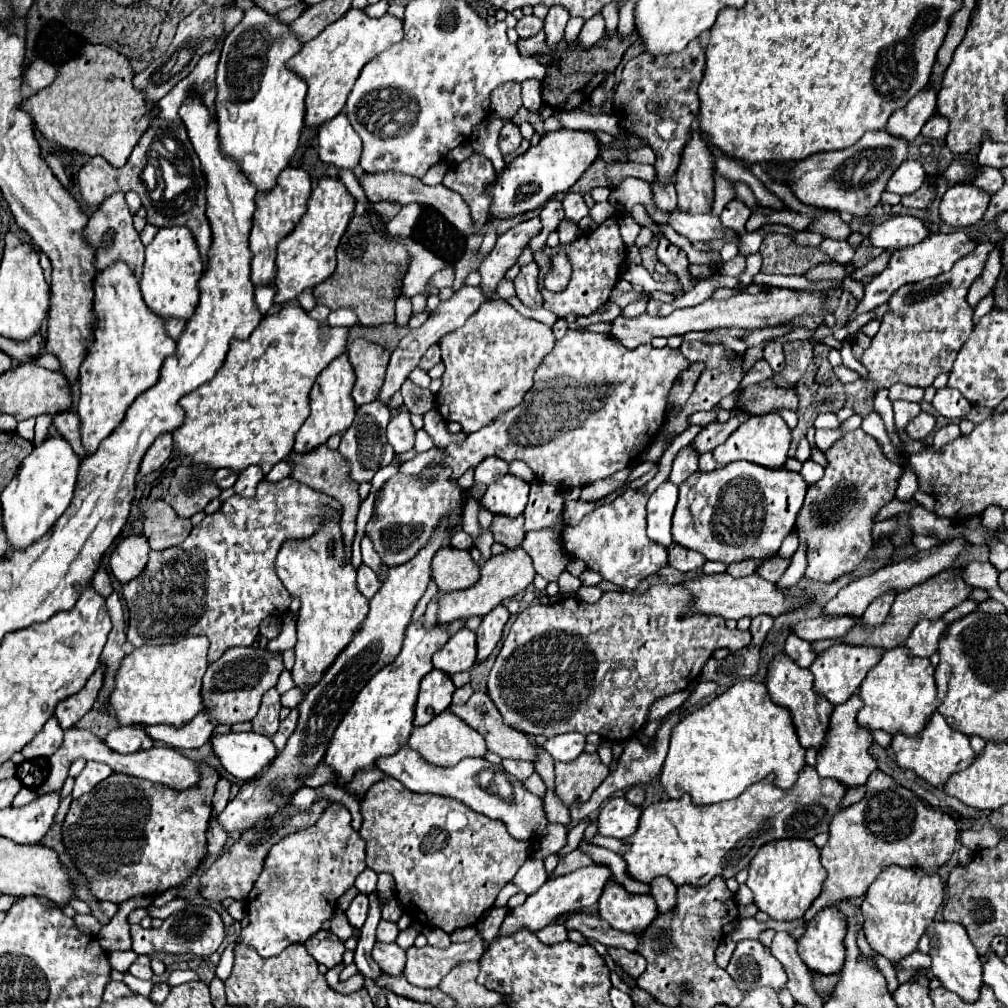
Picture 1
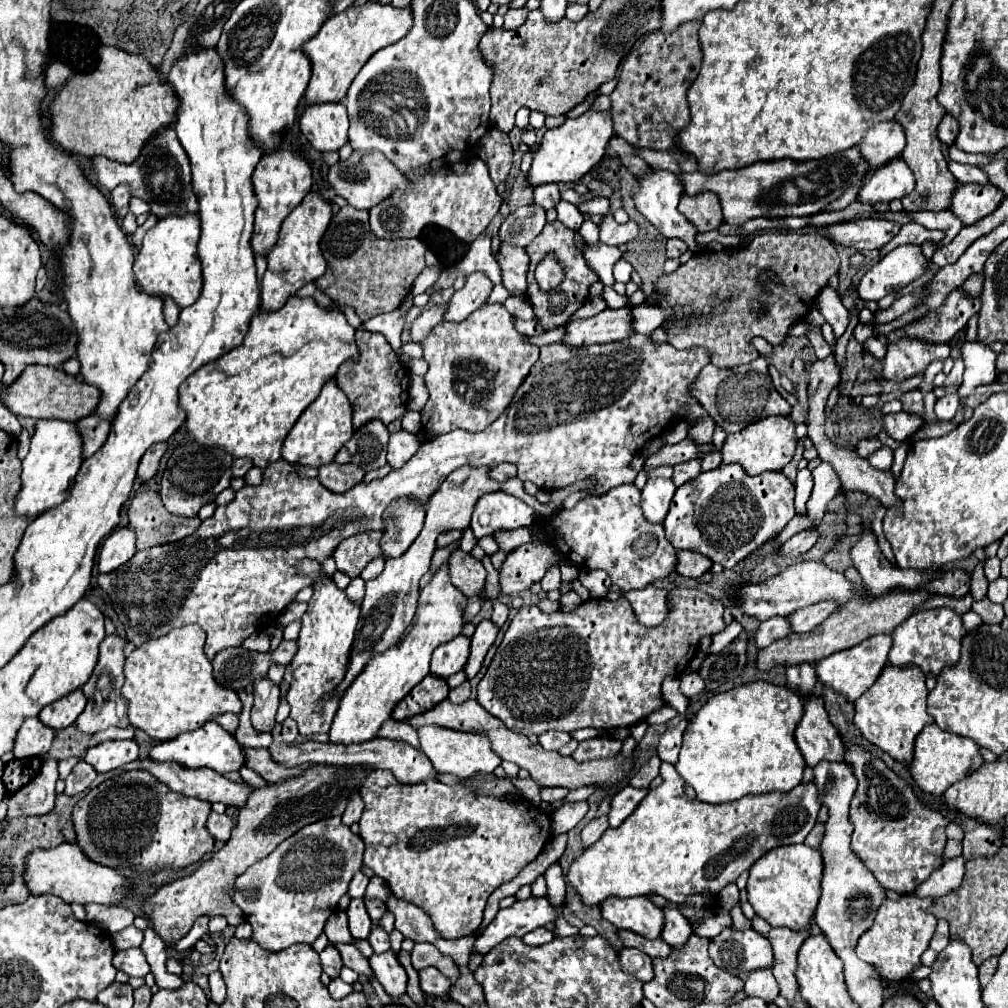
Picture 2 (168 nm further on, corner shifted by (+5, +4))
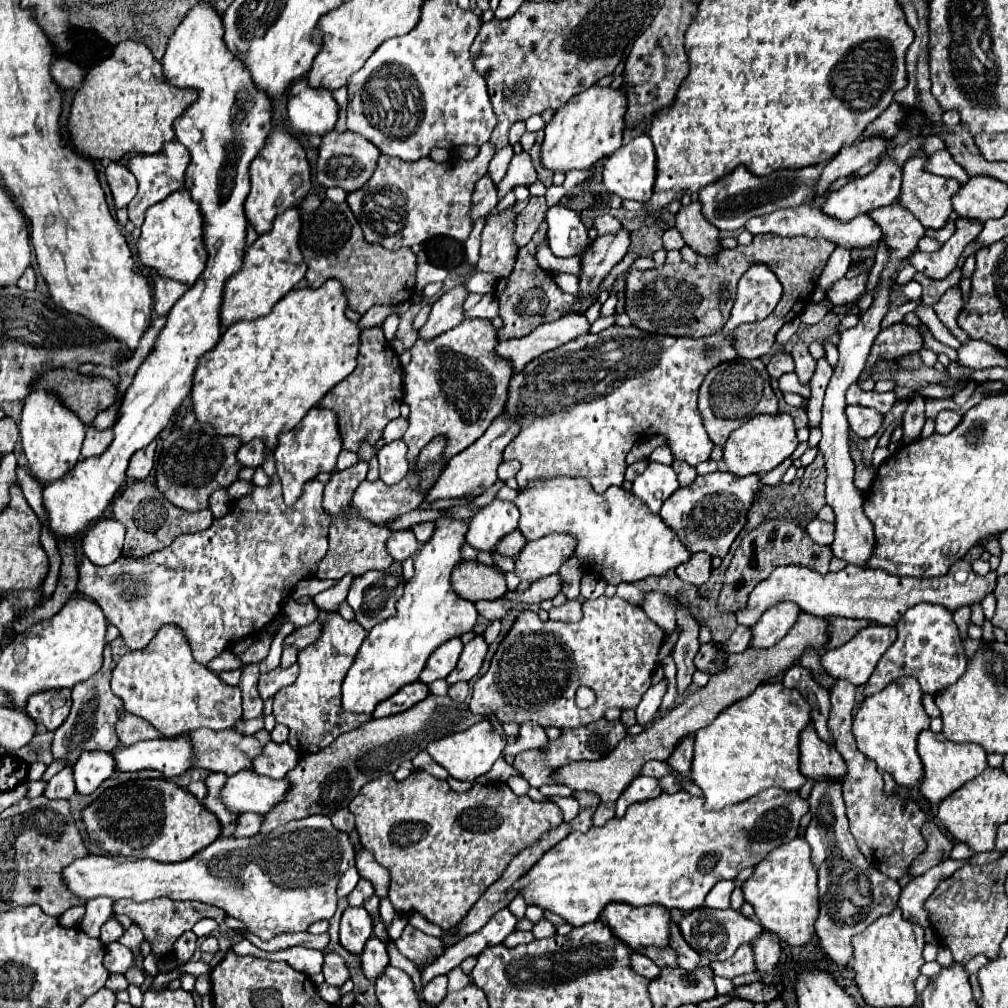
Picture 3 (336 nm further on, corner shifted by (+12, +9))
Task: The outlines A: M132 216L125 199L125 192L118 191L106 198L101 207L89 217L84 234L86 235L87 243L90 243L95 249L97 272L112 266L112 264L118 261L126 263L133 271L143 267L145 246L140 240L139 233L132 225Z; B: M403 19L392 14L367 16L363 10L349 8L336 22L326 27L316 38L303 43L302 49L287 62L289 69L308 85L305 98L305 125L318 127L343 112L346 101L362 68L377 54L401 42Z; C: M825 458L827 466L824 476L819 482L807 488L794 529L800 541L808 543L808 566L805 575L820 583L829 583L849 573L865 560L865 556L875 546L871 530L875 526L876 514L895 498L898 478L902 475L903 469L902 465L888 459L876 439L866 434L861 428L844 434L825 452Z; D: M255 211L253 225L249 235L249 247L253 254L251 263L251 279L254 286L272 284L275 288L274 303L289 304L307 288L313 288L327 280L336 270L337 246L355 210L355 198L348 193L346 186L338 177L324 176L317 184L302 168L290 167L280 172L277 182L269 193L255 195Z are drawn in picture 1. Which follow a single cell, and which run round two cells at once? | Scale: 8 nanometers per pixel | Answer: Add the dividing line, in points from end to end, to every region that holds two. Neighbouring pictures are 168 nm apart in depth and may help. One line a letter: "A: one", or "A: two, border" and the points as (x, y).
A: one
B: one
C: one
D: two, border (314, 184), (306, 202), (305, 211), (299, 222), (276, 246), (275, 273), (272, 283)

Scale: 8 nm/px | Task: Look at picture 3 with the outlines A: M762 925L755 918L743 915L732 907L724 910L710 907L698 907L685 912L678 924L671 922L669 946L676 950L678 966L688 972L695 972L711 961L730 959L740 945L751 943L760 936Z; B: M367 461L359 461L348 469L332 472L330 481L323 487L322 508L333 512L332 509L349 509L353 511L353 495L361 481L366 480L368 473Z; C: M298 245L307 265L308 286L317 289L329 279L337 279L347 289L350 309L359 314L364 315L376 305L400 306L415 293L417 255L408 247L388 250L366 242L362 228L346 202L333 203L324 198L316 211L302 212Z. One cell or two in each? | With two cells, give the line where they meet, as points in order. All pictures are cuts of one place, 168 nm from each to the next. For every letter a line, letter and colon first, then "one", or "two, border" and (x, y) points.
A: two, border (677, 924), (680, 935), (706, 963)
B: one
C: one

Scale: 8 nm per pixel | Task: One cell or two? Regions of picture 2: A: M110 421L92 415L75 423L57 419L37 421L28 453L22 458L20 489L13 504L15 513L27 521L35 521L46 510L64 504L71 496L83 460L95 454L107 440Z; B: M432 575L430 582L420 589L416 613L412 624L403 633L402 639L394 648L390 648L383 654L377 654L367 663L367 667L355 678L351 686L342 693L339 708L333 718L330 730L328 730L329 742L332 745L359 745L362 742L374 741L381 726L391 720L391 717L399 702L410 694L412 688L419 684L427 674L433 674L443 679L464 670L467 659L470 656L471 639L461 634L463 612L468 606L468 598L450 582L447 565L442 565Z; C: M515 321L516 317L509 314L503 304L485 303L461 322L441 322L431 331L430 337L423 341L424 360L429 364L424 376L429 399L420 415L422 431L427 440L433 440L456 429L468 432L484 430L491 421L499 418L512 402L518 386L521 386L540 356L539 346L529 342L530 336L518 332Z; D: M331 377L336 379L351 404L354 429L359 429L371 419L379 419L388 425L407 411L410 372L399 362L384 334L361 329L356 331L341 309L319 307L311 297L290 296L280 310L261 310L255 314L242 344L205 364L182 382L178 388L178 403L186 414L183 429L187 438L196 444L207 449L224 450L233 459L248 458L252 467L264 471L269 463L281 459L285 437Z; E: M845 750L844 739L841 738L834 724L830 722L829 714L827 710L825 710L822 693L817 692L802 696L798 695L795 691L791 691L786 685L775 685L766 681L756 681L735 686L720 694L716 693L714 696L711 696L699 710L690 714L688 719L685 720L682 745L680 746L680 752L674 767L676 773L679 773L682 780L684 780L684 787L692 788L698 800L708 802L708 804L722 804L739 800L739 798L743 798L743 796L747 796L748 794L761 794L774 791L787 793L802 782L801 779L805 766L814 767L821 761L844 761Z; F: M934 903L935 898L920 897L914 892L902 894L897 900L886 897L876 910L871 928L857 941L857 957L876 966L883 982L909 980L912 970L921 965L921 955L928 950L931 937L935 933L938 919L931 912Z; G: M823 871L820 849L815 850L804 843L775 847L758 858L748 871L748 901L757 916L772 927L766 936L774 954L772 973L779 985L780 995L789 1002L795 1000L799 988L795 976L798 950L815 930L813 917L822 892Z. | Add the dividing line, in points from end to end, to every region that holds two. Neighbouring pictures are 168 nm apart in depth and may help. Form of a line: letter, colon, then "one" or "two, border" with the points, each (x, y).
A: two, border (74, 423), (75, 430), (81, 439), (81, 456), (83, 459)
B: two, border (460, 633), (441, 643), (432, 652), (429, 661), (430, 673)
C: one
D: two, border (356, 331), (355, 345), (357, 356), (345, 359), (333, 376)
E: two, border (802, 696), (803, 711), (796, 724), (793, 736), (806, 765)
F: one
G: two, border (812, 918), (804, 929), (795, 930), (785, 926), (772, 927)

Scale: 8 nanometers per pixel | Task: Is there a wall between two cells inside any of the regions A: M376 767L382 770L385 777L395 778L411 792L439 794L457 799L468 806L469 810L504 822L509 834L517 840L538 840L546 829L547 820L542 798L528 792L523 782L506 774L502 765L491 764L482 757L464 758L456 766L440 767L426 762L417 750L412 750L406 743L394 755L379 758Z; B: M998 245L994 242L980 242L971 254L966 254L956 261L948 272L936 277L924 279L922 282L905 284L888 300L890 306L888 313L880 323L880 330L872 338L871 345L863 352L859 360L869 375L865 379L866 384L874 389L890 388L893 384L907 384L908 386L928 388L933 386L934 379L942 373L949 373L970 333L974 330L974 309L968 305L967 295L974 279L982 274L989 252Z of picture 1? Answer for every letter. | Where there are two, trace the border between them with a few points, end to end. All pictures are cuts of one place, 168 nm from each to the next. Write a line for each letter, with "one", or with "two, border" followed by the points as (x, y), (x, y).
A: one
B: one

